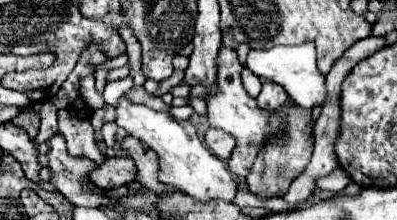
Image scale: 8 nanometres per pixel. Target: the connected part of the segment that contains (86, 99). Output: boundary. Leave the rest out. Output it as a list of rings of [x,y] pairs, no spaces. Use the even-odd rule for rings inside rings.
[[[89,45],[83,51],[77,67],[71,71],[71,75],[63,83],[63,89],[73,101],[71,107],[87,109],[87,111],[97,111],[103,107],[105,101],[95,89],[95,65],[103,63],[105,59],[107,57],[99,51],[97,45]]]

